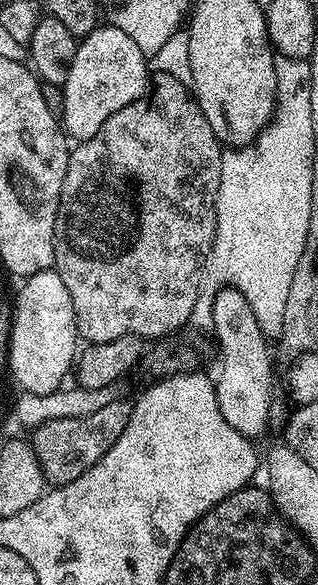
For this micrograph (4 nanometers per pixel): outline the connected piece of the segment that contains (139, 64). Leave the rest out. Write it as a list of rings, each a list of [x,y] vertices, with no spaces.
[[[98,26],[77,43],[70,74],[62,85],[65,96],[65,114],[62,127],[73,141],[89,140],[102,130],[106,118],[118,114],[148,90],[149,61],[140,46],[124,30],[115,26]]]

